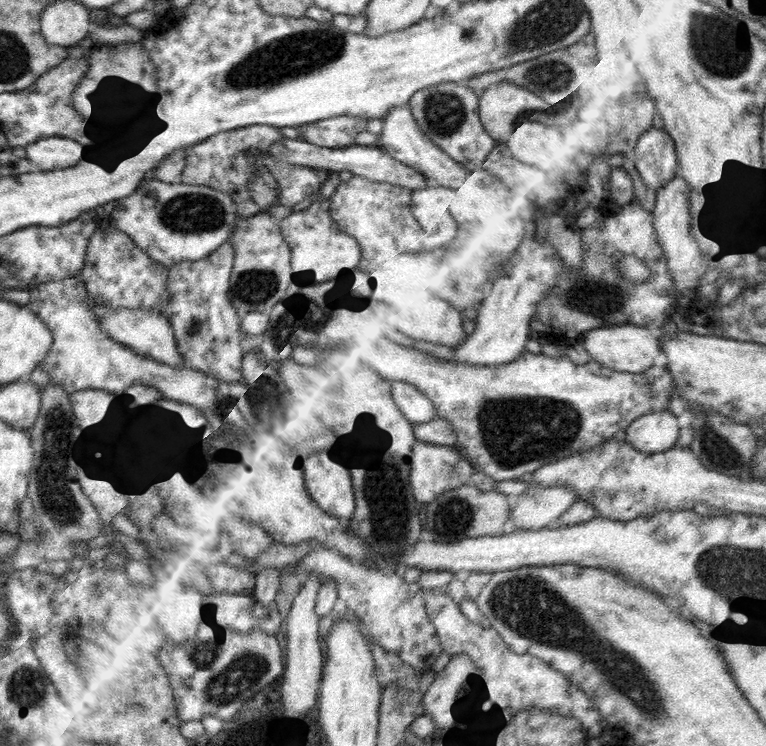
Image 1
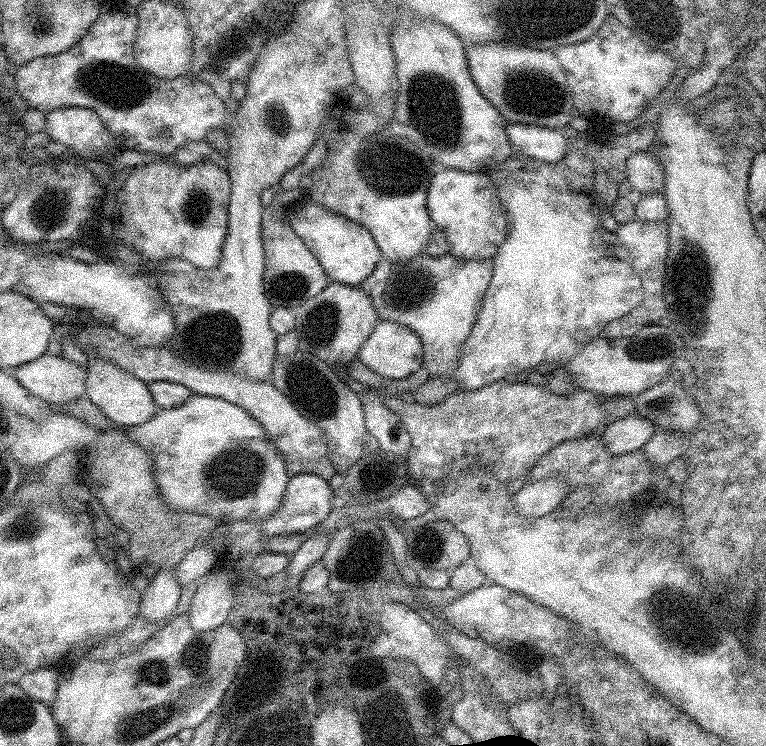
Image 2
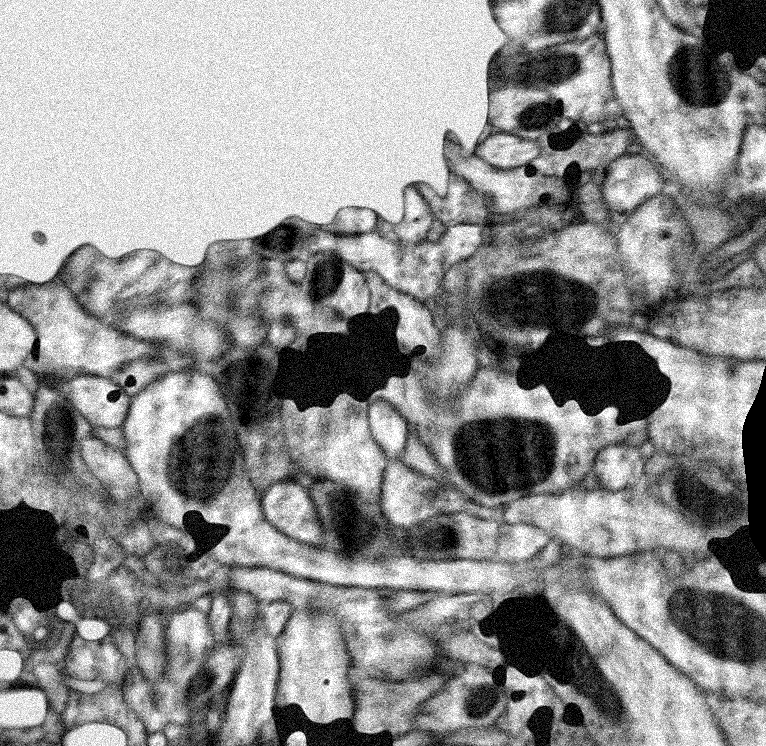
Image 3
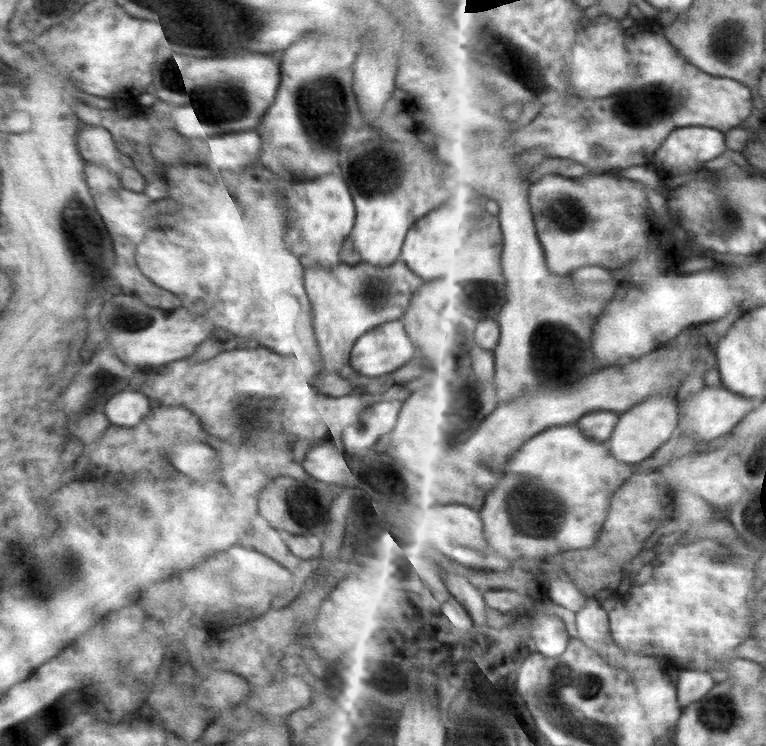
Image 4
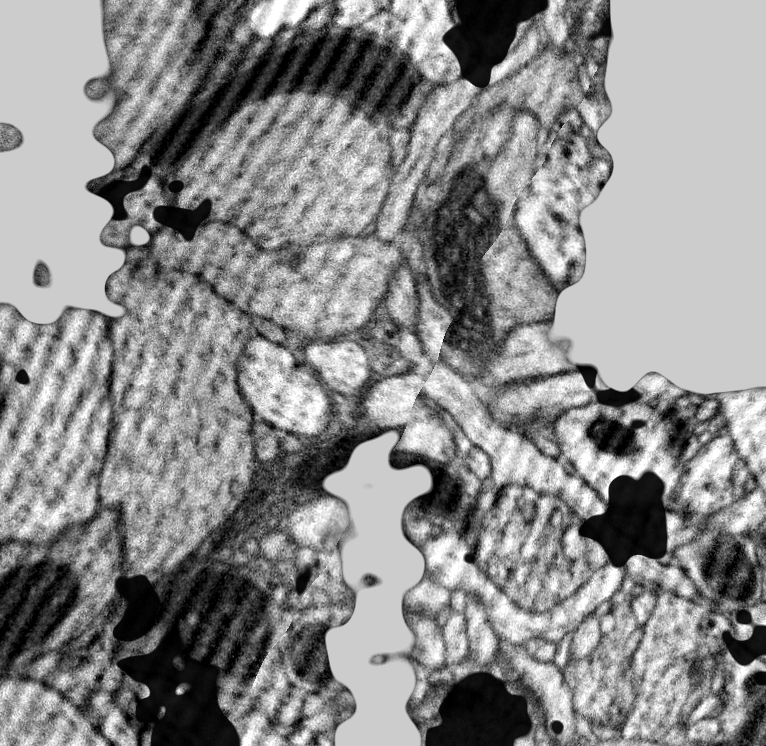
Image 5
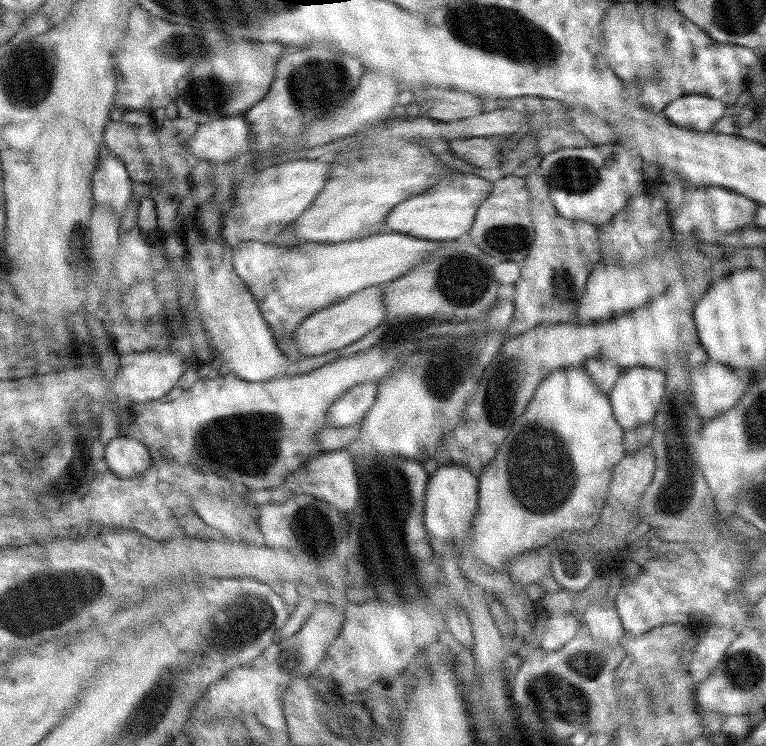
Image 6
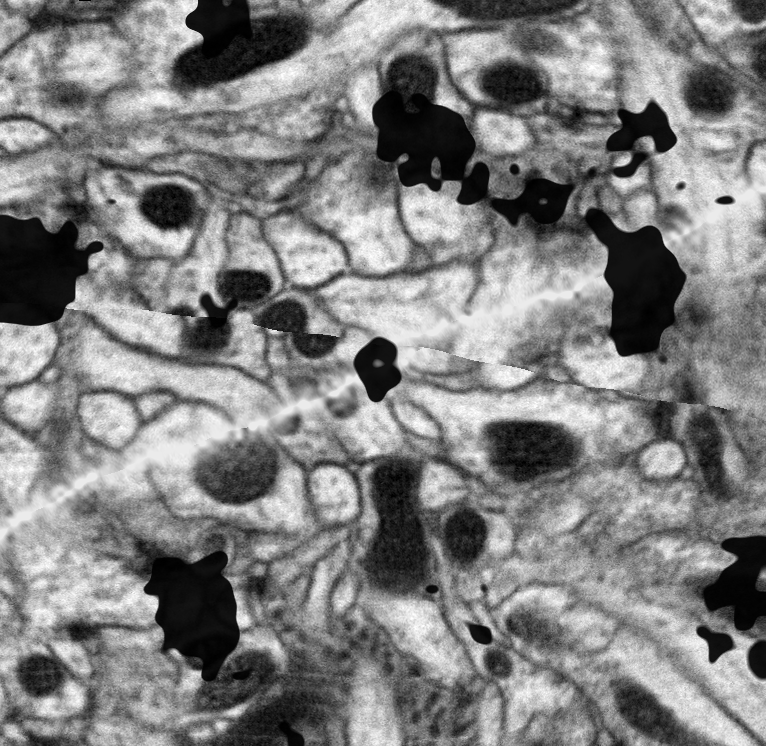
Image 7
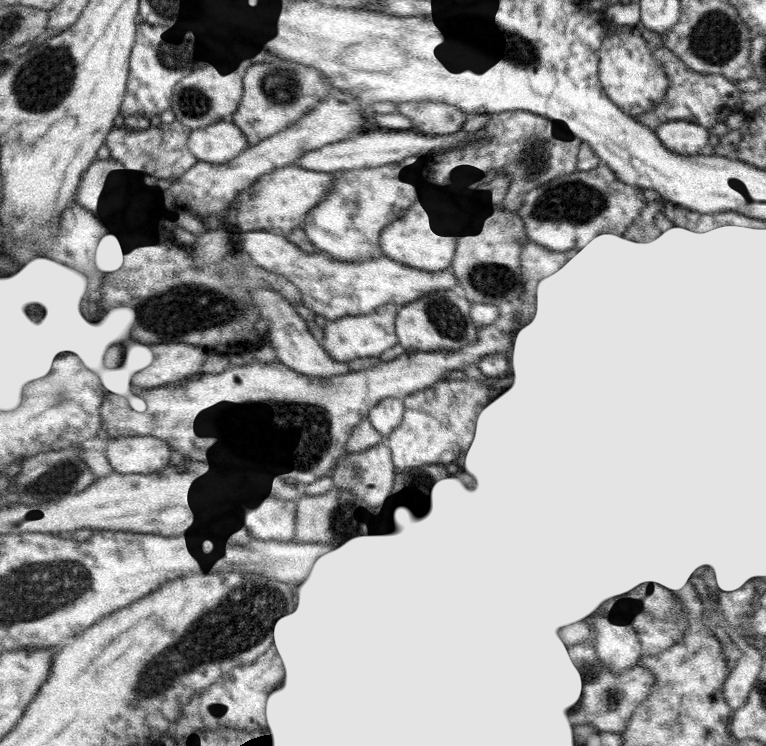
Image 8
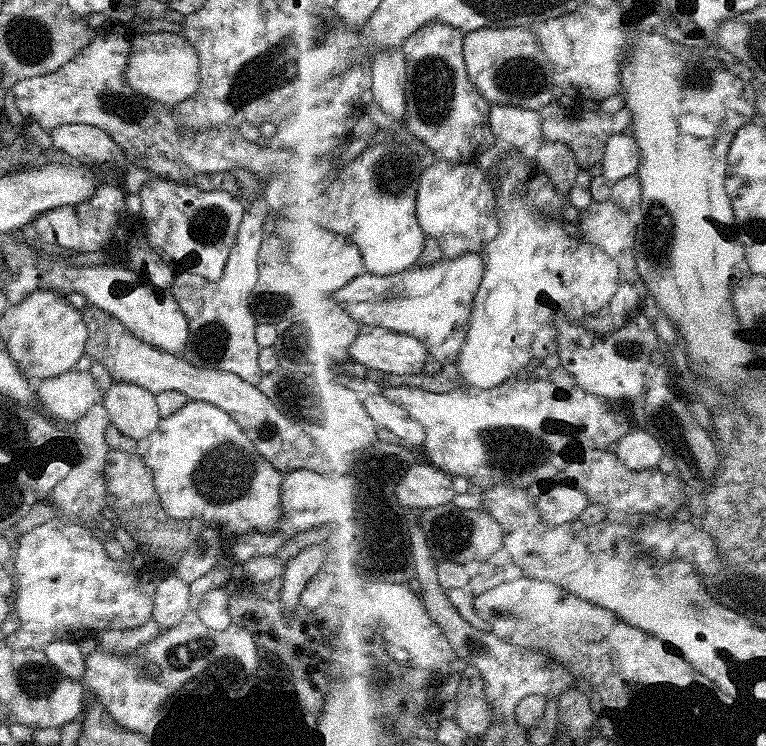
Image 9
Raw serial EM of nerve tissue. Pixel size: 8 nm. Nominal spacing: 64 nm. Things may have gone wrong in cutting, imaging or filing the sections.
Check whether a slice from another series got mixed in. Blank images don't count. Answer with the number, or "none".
5

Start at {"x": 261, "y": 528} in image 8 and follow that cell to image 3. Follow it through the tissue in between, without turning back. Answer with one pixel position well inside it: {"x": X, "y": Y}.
{"x": 516, "y": 544}

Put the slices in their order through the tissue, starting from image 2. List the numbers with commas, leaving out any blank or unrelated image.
2, 4, 9, 7, 6, 1, 8, 3

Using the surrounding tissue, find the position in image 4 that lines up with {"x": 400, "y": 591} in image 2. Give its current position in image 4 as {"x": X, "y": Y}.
{"x": 345, "y": 565}

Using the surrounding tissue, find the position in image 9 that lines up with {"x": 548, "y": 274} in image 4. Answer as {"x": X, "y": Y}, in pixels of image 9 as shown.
{"x": 220, "y": 283}

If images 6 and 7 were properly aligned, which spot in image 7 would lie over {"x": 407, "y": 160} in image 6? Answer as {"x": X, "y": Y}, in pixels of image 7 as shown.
{"x": 338, "y": 187}

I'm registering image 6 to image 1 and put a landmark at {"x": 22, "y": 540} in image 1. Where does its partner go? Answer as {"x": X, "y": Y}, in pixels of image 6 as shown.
{"x": 714, "y": 525}

